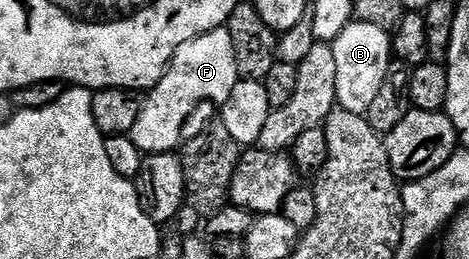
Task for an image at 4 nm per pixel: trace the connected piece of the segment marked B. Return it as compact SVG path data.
M352 20L331 44L335 53L335 89L338 106L348 112L366 114L389 75L393 62L392 36L377 25Z

